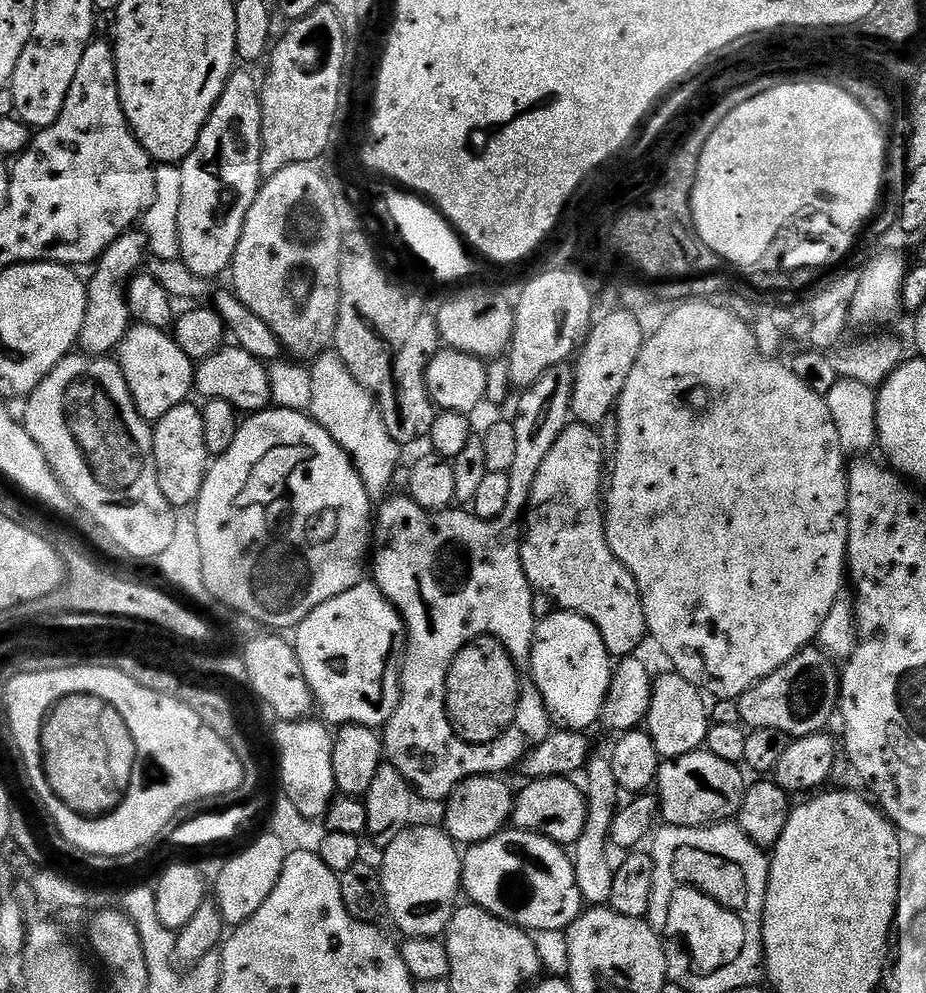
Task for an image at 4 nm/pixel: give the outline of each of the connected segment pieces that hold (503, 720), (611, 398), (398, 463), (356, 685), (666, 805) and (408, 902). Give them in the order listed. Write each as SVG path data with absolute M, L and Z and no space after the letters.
M479 636L460 644L458 652L453 653L444 673L444 696L454 738L458 738L460 744L462 738L466 738L476 746L480 740L506 732L506 724L510 724L512 718L520 718L522 683L516 660L508 652L511 652L509 645L504 644L502 638Z
M617 310L592 325L588 339L584 341L574 360L574 398L572 399L571 419L577 424L599 426L606 414L615 412L616 404L622 394L622 386L626 386L626 378L630 378L630 370L634 370L634 362L638 362L638 354L646 339L646 331L641 324L641 317L635 311Z
M335 350L320 353L311 361L310 367L314 395L308 412L312 419L316 420L322 426L322 430L326 430L326 434L330 434L330 438L334 438L334 442L338 442L340 449L352 459L352 465L355 466L356 473L362 478L362 486L366 486L366 494L371 500L383 502L389 499L390 493L393 491L394 470L402 467L402 460L400 460L402 445L394 438L390 438L390 430L386 430L384 415L380 412L380 405L376 397L361 386L358 378L354 378L354 374L350 374L346 362Z
M361 582L350 590L346 590L334 598L330 598L330 602L322 602L303 622L296 625L294 635L296 635L294 647L298 654L298 662L302 666L302 672L306 674L306 680L312 691L315 707L318 709L318 712L321 712L322 715L320 716L329 725L343 726L345 724L357 724L358 726L380 730L383 729L385 724L390 722L394 710L398 710L398 702L400 701L400 669L404 663L404 653L406 651L406 629L403 615L384 597L382 590L375 582Z
M706 750L664 760L654 785L663 823L674 828L706 828L709 824L731 821L739 815L743 804L746 789L743 775L741 765L722 762L722 758Z
M443 827L409 828L398 833L383 849L384 861L379 861L380 877L388 903L386 912L405 933L405 937L435 936L443 937L448 931L448 924L458 907L456 899L462 896L462 852L455 840L448 837Z

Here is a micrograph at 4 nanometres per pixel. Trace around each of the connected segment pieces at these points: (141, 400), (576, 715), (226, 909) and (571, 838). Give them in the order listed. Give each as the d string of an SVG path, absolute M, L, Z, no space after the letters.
M137 323L128 329L118 349L118 363L142 418L155 422L193 395L197 365L165 329Z
M552 610L548 617L536 625L536 637L530 645L532 651L531 683L542 694L544 708L561 729L584 732L601 723L603 703L614 667L613 657L606 650L606 642L585 616L577 612Z
M273 834L260 836L245 852L232 856L224 864L224 869L216 876L216 897L214 903L222 914L225 925L239 926L245 924L261 908L262 902L270 898L270 890L278 886L282 874L284 859L289 850L284 848L279 837Z
M567 776L528 780L525 788L515 793L516 804L512 808L511 823L525 832L539 832L561 846L576 845L586 830L587 797L585 789Z

